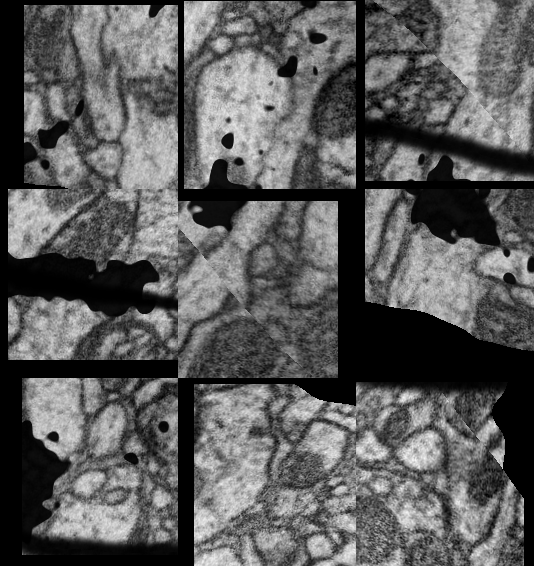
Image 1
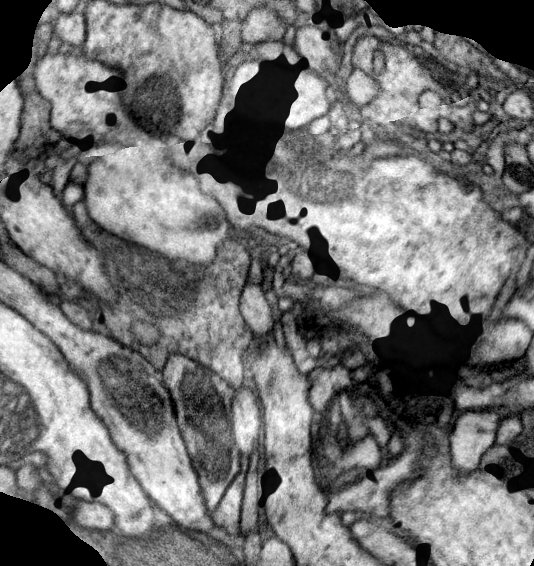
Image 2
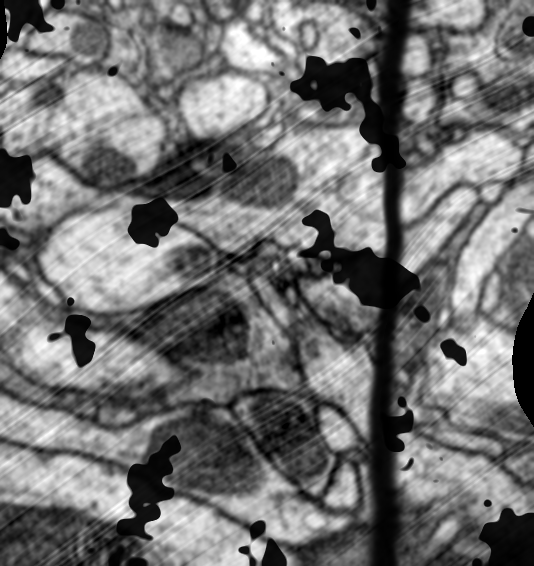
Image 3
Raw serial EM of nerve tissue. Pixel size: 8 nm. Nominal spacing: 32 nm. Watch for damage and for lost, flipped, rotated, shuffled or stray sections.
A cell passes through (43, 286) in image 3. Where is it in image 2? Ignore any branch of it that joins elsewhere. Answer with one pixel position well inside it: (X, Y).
(73, 193)

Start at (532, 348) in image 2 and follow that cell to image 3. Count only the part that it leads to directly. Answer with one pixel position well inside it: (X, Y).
(491, 192)

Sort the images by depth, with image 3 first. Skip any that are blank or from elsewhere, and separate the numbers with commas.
3, 1, 2

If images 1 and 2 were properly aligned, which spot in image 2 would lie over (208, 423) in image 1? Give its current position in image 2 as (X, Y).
(114, 55)

